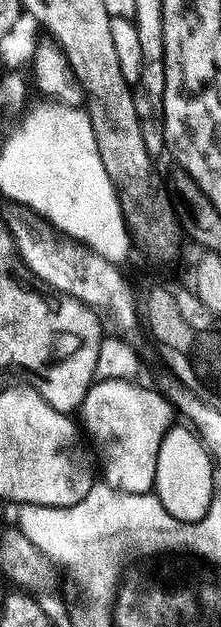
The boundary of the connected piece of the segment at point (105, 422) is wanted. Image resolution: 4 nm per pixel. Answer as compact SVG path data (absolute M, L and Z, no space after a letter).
M97 380L86 392L79 409L79 422L93 445L102 479L109 486L129 494L154 489L158 450L175 422L175 409L166 395L141 385L129 380Z

